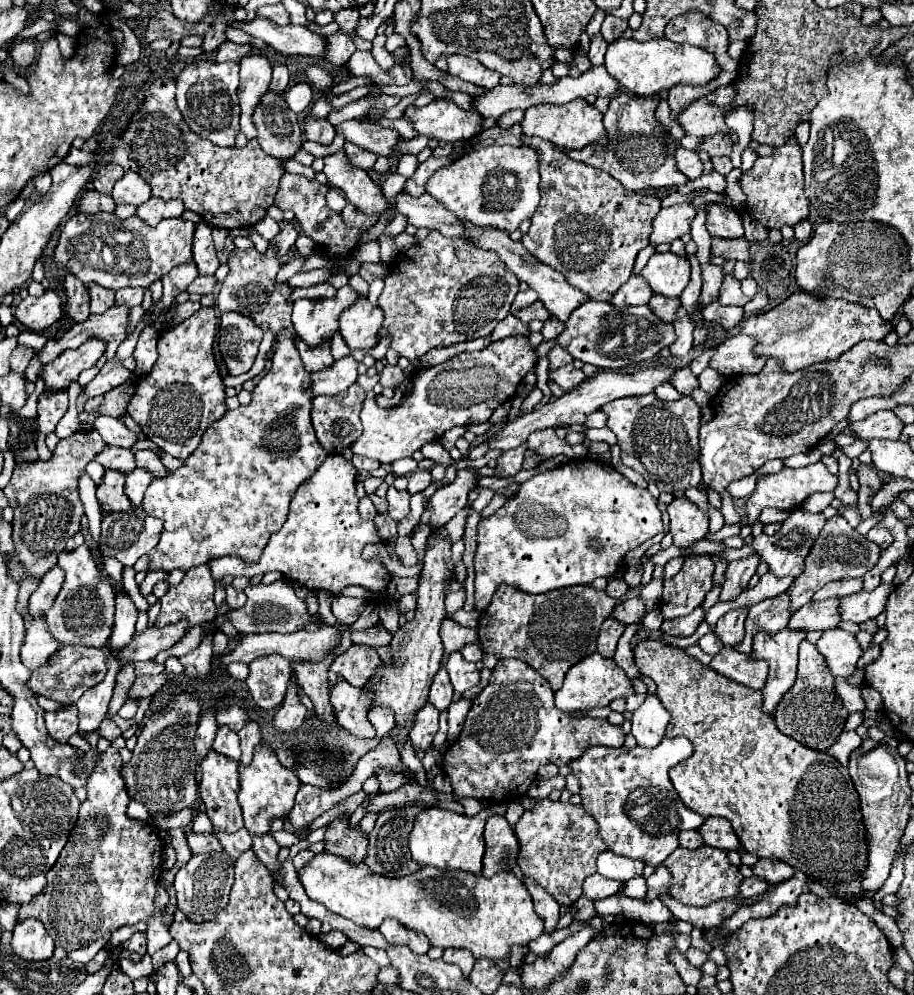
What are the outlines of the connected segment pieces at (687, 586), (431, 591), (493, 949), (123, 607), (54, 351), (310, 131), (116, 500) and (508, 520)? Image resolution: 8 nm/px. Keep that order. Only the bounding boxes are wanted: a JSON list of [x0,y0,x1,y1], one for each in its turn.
[[662,555,714,619],[366,536,454,741],[298,853,544,971],[110,589,138,651],[38,307,130,363],[304,115,336,145],[98,471,130,511],[474,459,664,611]]

